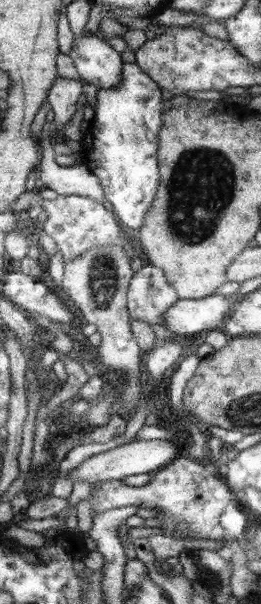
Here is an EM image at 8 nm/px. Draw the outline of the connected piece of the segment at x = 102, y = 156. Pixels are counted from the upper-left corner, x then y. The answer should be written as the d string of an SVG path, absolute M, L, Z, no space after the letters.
M124 62L122 79L114 87L98 89L94 118L85 132L80 152L83 164L88 166L102 186L104 197L112 204L113 213L124 228L143 228L160 186L158 160L159 133L163 129L162 91L159 83L150 78L136 63Z

